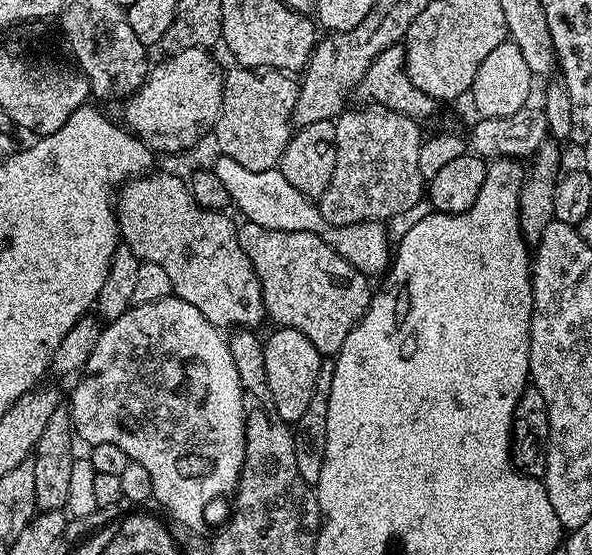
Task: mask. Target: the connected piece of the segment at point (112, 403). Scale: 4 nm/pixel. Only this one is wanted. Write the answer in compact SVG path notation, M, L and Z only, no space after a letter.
M175 295L129 308L117 321L103 326L97 345L94 346L94 355L84 364L80 382L72 393L70 401L72 424L74 433L88 447L98 443L114 443L114 447L122 447L126 451L129 461L142 463L146 471L150 471L150 483L155 504L160 504L172 516L171 520L178 524L185 524L195 530L203 530L204 516L208 513L212 501L219 499L223 493L231 494L235 490L236 482L240 480L240 469L244 466L244 422L246 420L245 389L240 386L238 367L234 367L234 359L228 350L225 334L204 318L202 311L190 303L186 303Z

